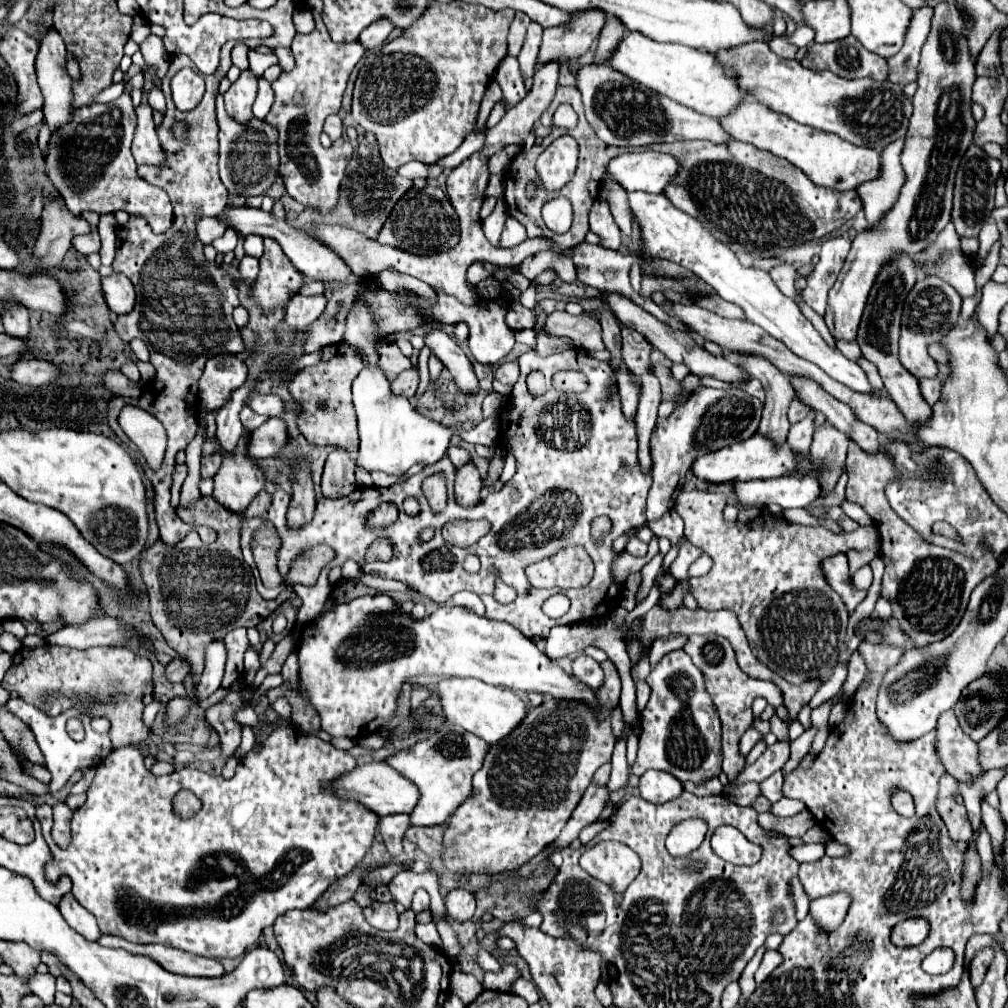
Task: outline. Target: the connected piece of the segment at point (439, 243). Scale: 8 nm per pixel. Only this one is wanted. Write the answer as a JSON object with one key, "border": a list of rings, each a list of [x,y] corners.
{"border":[[[430,185],[426,189],[410,187],[410,191],[406,191],[406,195],[394,205],[390,219],[386,219],[386,223],[382,225],[382,231],[376,241],[414,255],[436,255],[448,251],[456,247],[460,239],[458,229],[452,231],[452,213],[454,209],[448,197],[442,195],[438,187],[430,187]]]}

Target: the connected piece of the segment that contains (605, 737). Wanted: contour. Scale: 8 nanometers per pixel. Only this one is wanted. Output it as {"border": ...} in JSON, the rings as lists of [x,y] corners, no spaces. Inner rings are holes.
{"border":[[[610,659],[602,663],[602,669],[606,675],[604,685],[594,691],[598,709],[582,701],[546,697],[542,705],[528,709],[526,719],[522,719],[522,723],[514,727],[506,739],[490,745],[484,765],[474,775],[472,795],[456,809],[444,833],[446,869],[454,873],[514,871],[560,835],[566,819],[570,819],[574,807],[578,805],[578,799],[582,799],[582,791],[586,791],[586,787],[592,783],[594,771],[610,761],[612,747],[616,743],[610,721],[612,711],[620,701],[620,675]]]}

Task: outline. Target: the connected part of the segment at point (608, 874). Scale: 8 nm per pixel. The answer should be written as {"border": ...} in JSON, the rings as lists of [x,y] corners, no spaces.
{"border":[[[600,841],[594,847],[588,847],[580,857],[580,865],[592,877],[616,889],[618,895],[622,895],[640,871],[638,855],[616,841]]]}

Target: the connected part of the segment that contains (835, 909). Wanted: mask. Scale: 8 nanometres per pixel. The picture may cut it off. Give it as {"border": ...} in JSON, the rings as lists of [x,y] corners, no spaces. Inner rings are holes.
{"border":[[[844,893],[820,897],[810,903],[810,915],[824,933],[830,933],[830,931],[834,931],[834,927],[838,927],[842,923],[842,919],[848,911],[848,905],[850,905],[850,897]]]}

